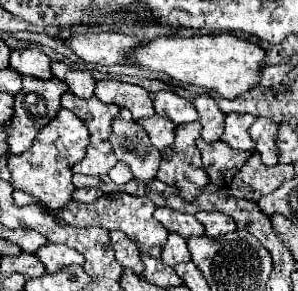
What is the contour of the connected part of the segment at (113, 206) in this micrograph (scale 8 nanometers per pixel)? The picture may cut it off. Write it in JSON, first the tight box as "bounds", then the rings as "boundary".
{"bounds":[51,193,167,257],"boundary":[[[109,193],[109,195],[103,195],[101,199],[97,199],[95,203],[77,203],[77,201],[69,201],[65,207],[57,209],[57,211],[51,211],[55,213],[57,217],[61,217],[63,221],[67,221],[69,225],[75,225],[75,227],[87,227],[87,225],[93,225],[93,227],[103,227],[107,231],[113,231],[113,229],[119,229],[123,231],[129,239],[133,239],[133,243],[139,247],[141,253],[147,253],[151,257],[159,257],[161,255],[161,249],[163,249],[163,243],[167,241],[167,229],[163,229],[163,225],[153,217],[153,211],[155,211],[155,205],[151,199],[147,197],[137,197],[137,195],[129,195],[129,193]]]}

